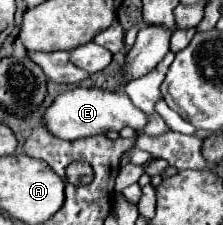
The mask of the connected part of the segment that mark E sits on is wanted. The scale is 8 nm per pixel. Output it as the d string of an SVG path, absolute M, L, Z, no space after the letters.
M74 88L62 92L42 114L42 126L62 140L78 140L94 134L106 134L110 130L120 132L124 126L142 128L146 124L146 114L136 108L124 92L106 92L98 88Z

